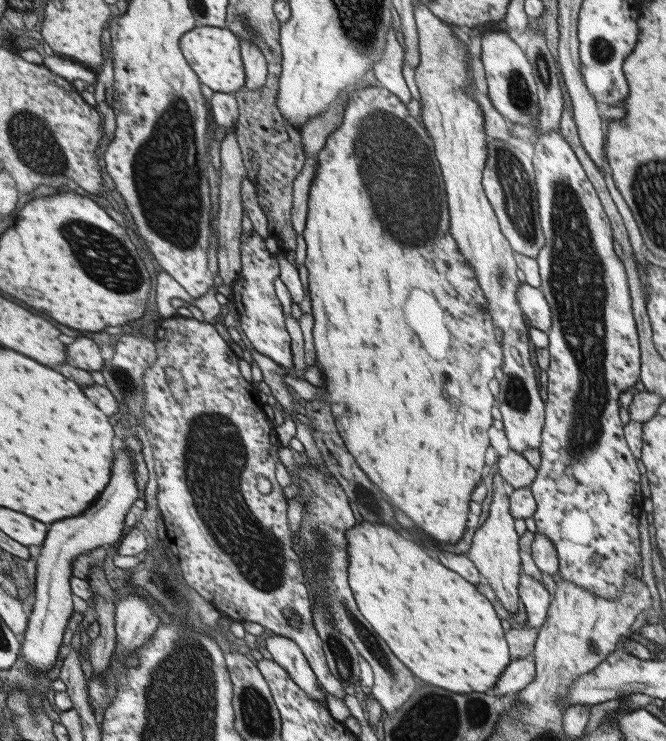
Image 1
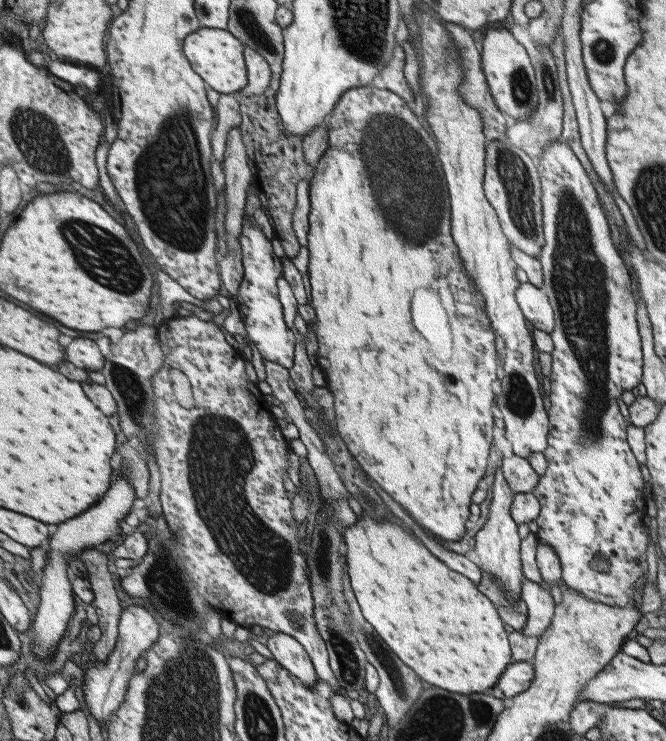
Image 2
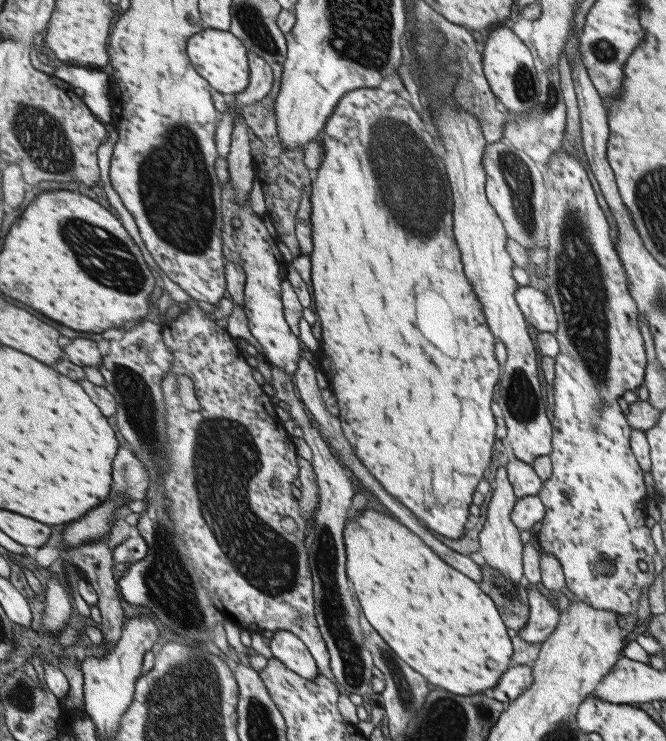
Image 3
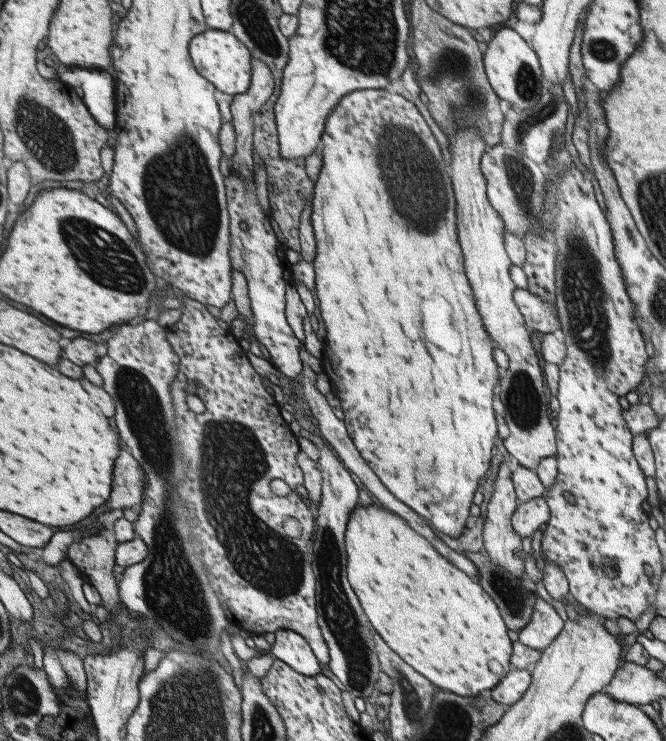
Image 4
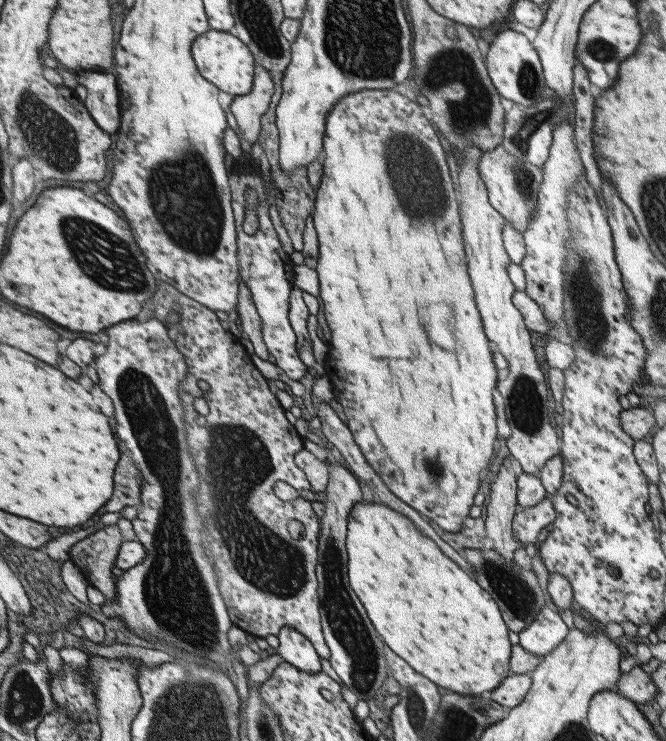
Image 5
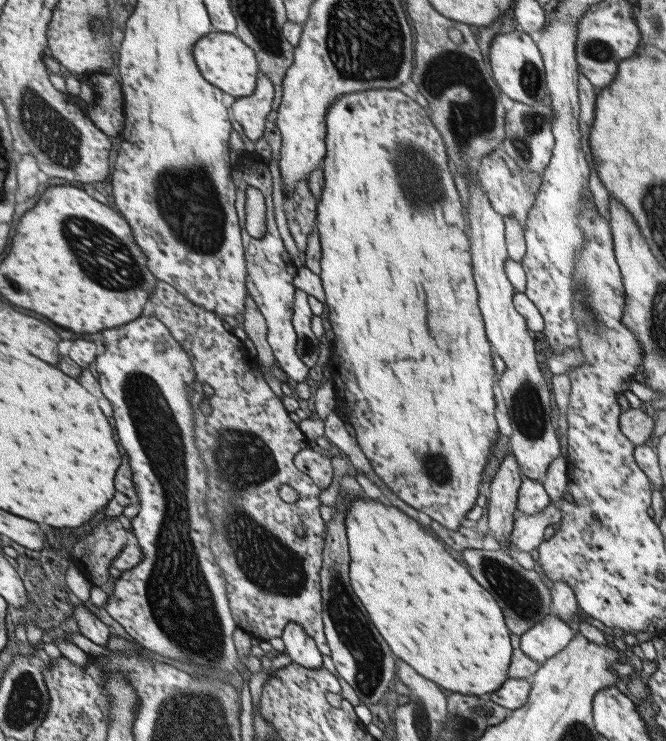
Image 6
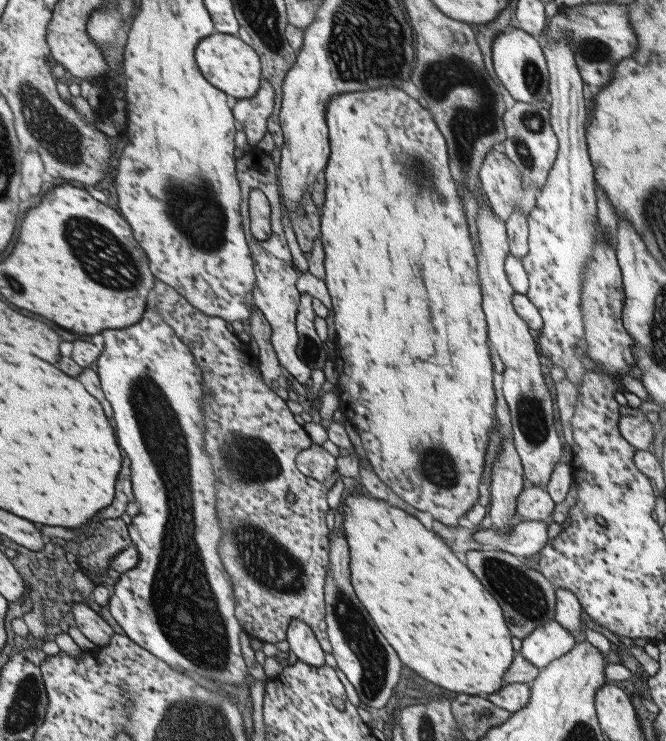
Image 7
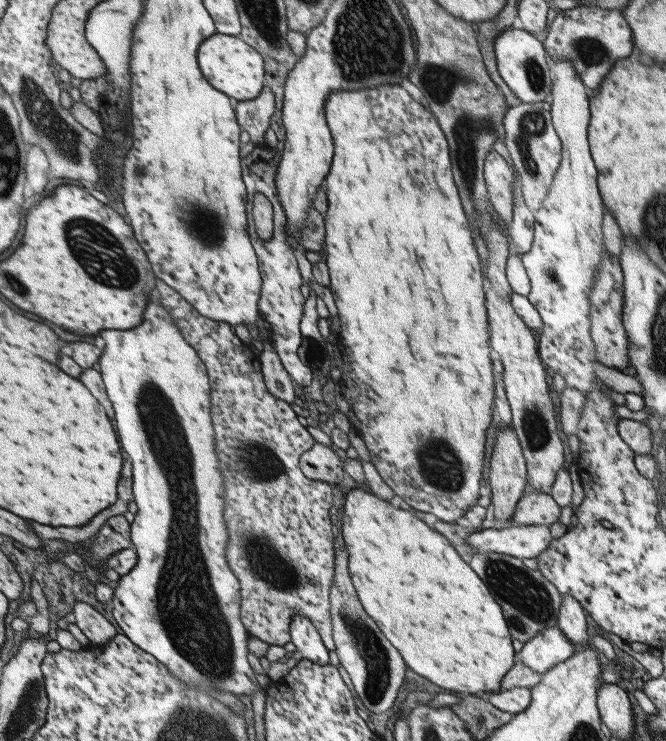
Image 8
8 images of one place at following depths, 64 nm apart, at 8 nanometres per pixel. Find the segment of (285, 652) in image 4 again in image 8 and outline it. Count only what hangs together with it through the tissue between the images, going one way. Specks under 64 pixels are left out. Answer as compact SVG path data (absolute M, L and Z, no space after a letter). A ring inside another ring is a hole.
M295 614L291 623L290 636L292 639L290 642L301 653L303 659L317 662L321 666L329 665L329 648L311 618L303 614Z

